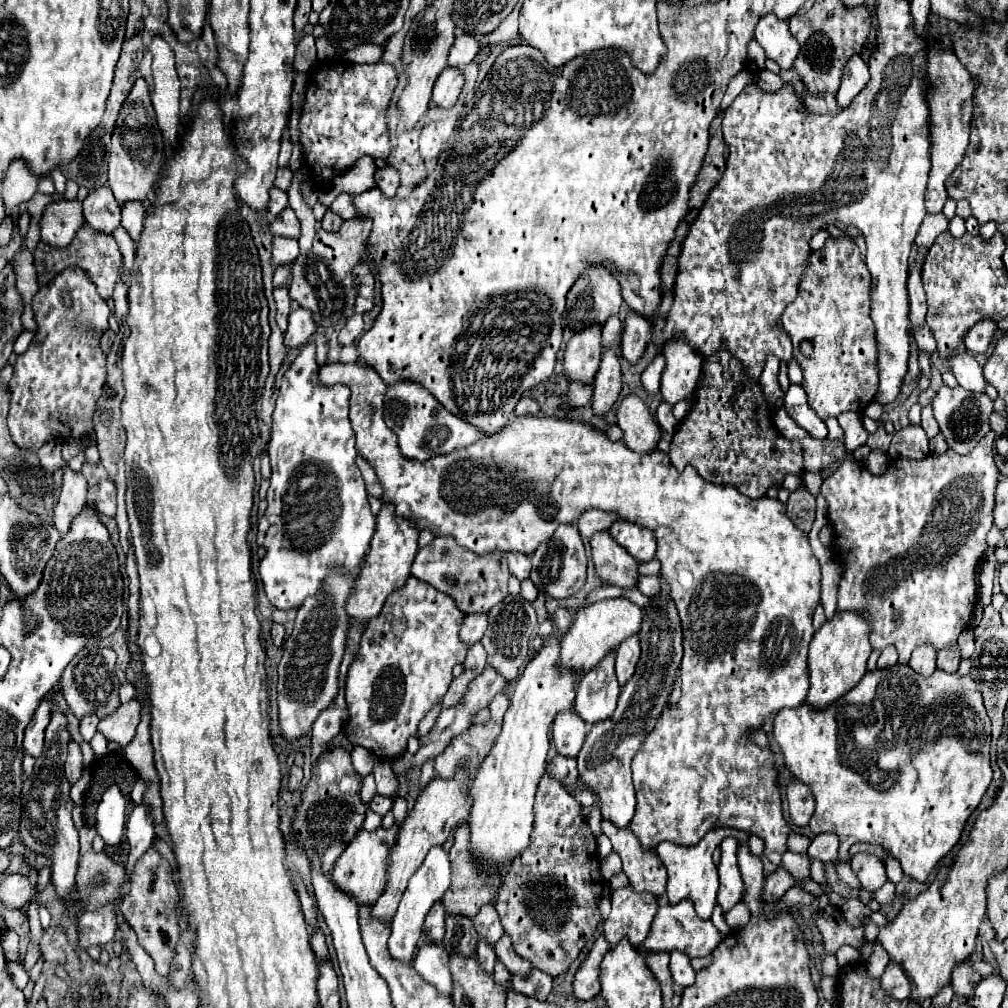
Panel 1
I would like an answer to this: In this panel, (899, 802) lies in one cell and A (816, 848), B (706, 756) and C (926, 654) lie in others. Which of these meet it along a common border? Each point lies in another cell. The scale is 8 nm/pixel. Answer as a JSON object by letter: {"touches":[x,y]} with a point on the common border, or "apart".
{"A":{"touches":[837,835]},"B":{"touches":[790,707]},"C":{"touches":[919,672]}}

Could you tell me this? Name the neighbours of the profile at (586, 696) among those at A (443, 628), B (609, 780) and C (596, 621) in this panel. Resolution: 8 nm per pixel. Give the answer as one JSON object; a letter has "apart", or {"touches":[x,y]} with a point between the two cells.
{"A":"apart","B":{"touches":[613,712]},"C":{"touches":[599,662]}}

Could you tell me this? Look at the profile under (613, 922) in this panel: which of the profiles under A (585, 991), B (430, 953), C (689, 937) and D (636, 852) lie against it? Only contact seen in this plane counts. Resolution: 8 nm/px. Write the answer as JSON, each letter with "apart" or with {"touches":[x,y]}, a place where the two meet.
{"A":{"touches":[607,940]},"B":"apart","C":{"touches":[650,926]},"D":{"touches":[643,891]}}

